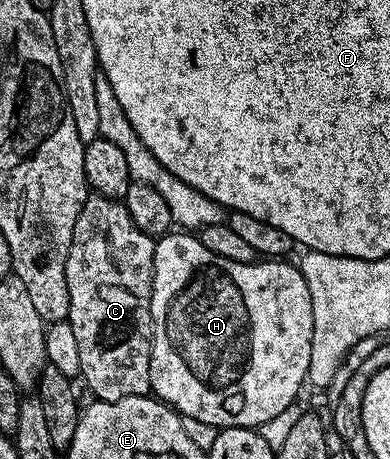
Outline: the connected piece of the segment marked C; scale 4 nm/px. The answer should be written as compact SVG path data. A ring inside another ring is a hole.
M92 193L85 200L81 208L81 216L77 216L73 228L73 240L69 248L69 256L65 264L65 280L69 288L69 312L67 321L71 323L73 333L77 339L77 349L81 356L79 369L82 381L87 381L88 388L98 401L112 402L124 399L125 396L148 395L151 391L151 289L153 288L153 272L155 271L155 244L156 239L150 234L141 232L137 224L133 224L133 216L129 216L126 205L118 198L107 198L103 194Z

